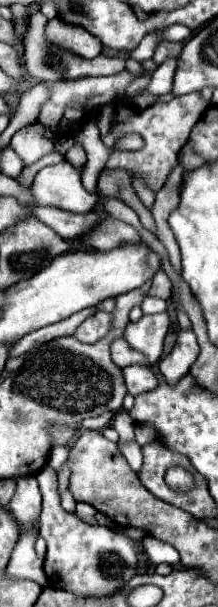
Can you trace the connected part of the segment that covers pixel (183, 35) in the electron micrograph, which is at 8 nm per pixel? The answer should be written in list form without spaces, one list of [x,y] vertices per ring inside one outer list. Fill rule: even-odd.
[[[175,24],[175,26],[171,26],[171,28],[165,28],[161,38],[163,41],[184,42],[191,34],[193,34],[191,28],[187,28],[187,26],[183,26],[183,24]]]

